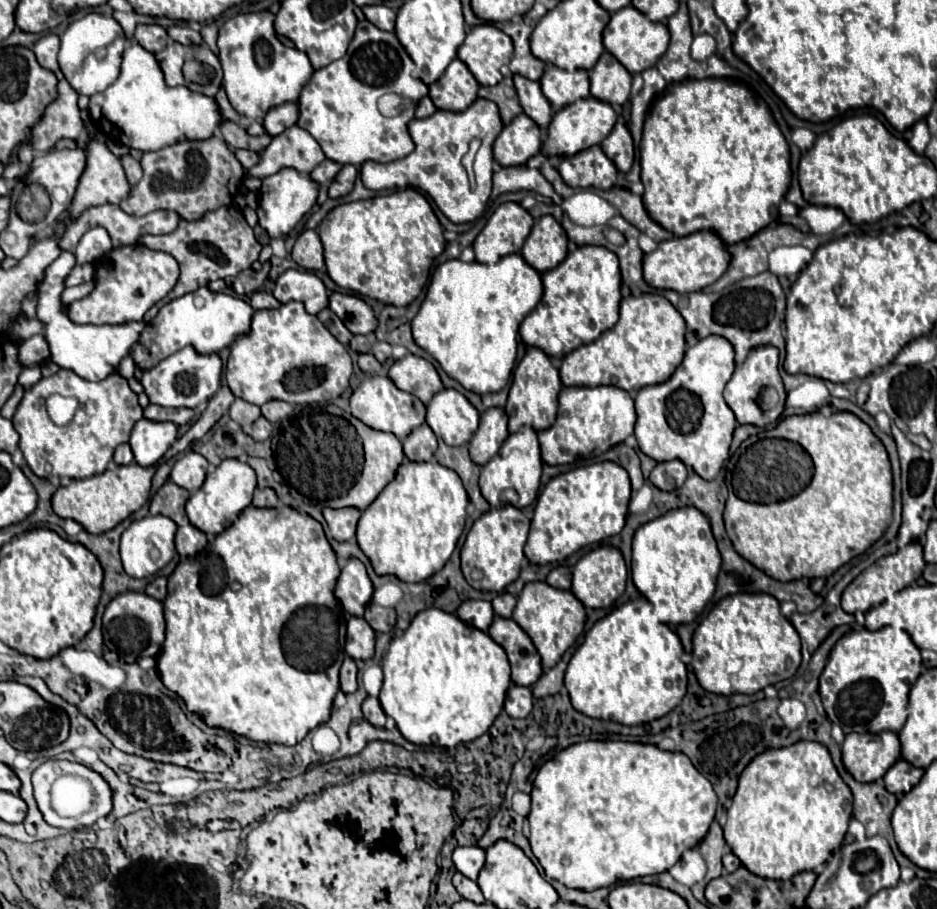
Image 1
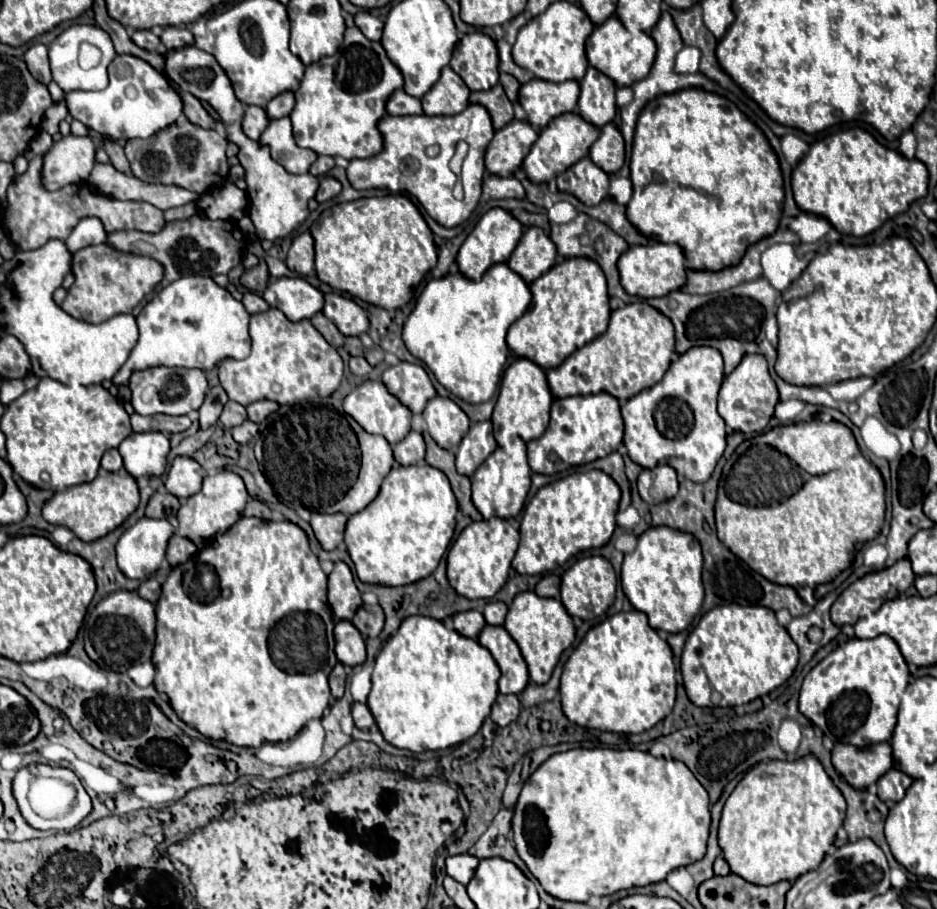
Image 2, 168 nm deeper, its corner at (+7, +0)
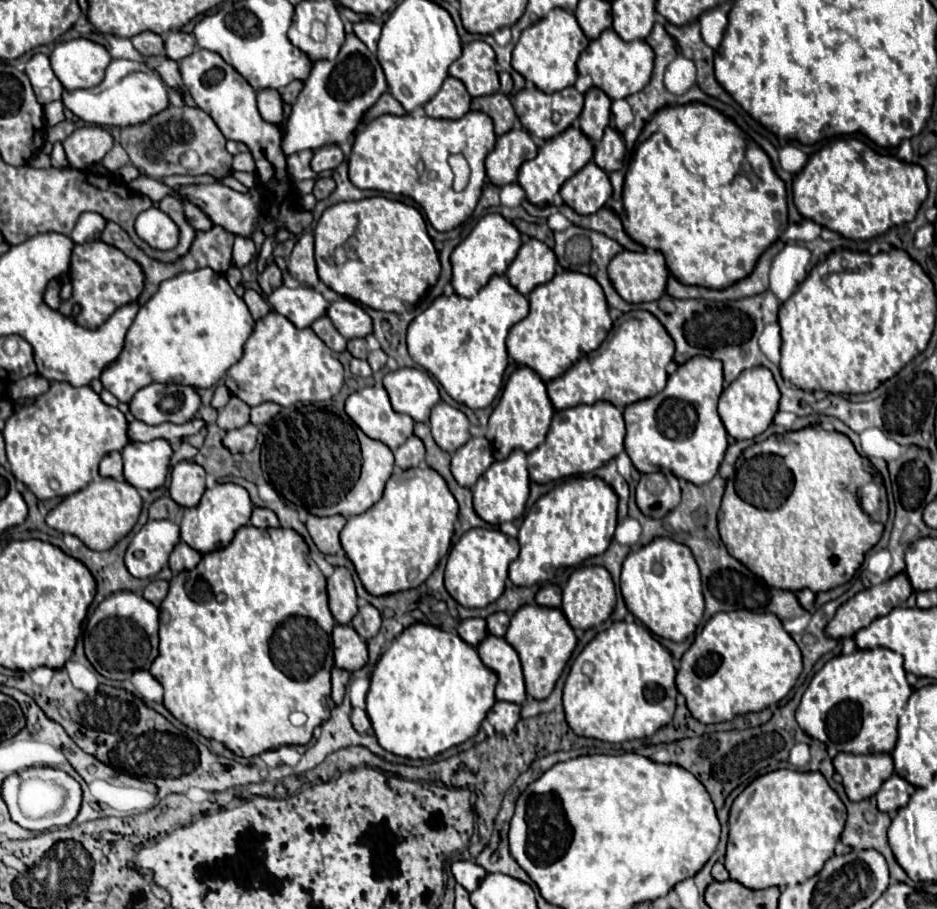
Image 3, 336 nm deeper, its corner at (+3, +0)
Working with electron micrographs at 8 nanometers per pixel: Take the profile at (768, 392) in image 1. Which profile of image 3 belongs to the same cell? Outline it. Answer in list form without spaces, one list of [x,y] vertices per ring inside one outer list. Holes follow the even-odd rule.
[[[757,366],[749,368],[747,372],[741,372],[737,380],[733,380],[719,398],[719,416],[727,428],[727,434],[731,434],[735,440],[759,436],[773,422],[773,416],[779,406],[779,396],[779,388],[769,368]]]

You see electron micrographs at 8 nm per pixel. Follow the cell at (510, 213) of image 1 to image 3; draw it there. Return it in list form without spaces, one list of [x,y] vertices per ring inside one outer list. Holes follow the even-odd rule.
[[[501,214],[483,216],[473,228],[473,232],[451,254],[451,264],[453,264],[451,282],[455,292],[459,296],[475,296],[475,292],[483,288],[491,276],[505,274],[519,246],[521,246],[521,232],[509,220],[505,220]]]

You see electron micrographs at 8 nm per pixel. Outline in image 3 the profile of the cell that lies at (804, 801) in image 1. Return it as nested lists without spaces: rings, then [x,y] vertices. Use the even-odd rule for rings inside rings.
[[[773,770],[755,778],[735,800],[729,812],[729,842],[725,854],[725,868],[731,880],[753,888],[785,888],[787,884],[803,882],[815,876],[825,860],[833,856],[835,844],[843,832],[847,820],[845,804],[839,794],[827,784],[821,772],[795,772],[795,770]]]

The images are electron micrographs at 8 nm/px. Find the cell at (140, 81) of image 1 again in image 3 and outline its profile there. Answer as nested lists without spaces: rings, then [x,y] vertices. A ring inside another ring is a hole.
[[[119,58],[109,64],[105,80],[99,86],[87,90],[63,90],[63,104],[87,124],[125,128],[139,126],[169,108],[169,98],[167,88],[155,70],[151,70],[143,62]]]

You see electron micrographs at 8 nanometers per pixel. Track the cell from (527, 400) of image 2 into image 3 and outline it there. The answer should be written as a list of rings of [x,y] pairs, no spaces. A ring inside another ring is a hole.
[[[519,366],[507,380],[499,404],[495,406],[489,418],[489,440],[493,446],[495,460],[503,460],[511,454],[513,448],[521,448],[525,452],[535,450],[547,436],[549,424],[553,416],[553,406],[547,396],[545,382],[537,376],[535,370],[527,366]]]

